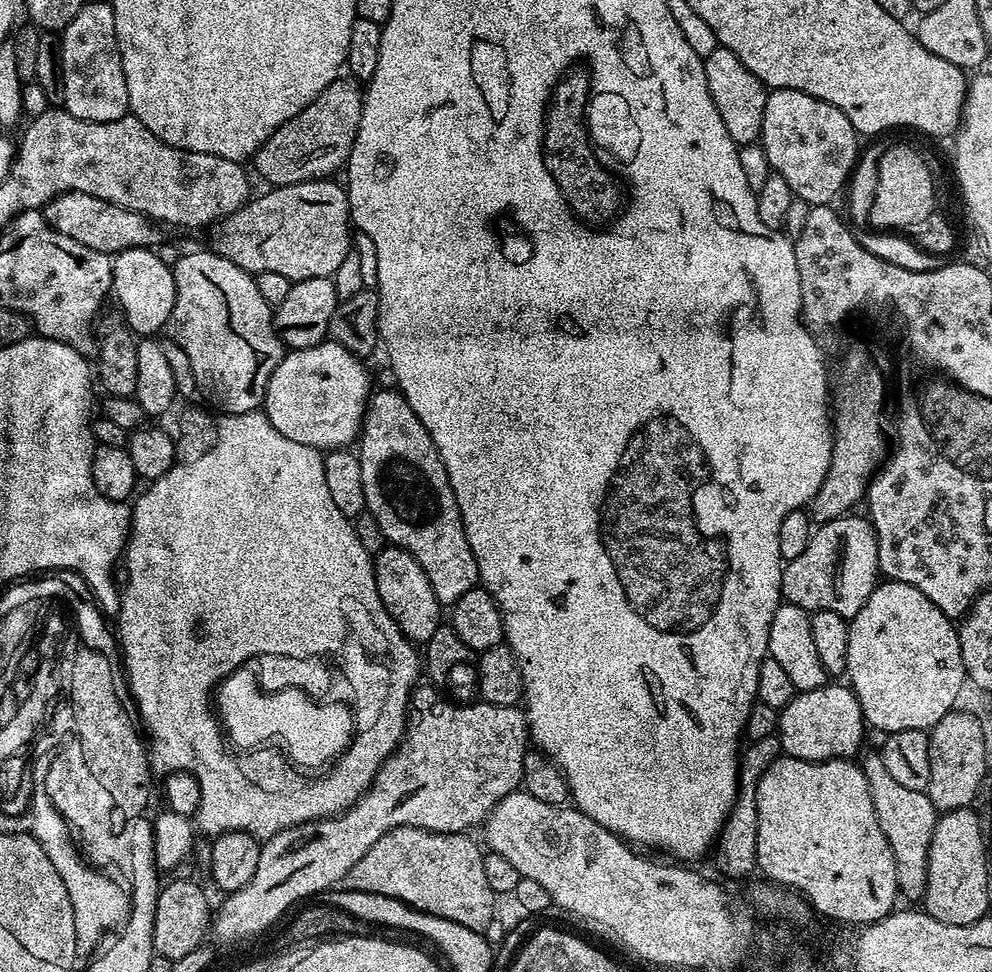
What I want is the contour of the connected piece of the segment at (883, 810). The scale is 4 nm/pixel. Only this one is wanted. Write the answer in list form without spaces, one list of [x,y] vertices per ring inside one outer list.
[[[879,751],[866,752],[863,753],[864,758],[861,757],[860,765],[866,774],[867,786],[870,787],[875,817],[878,818],[882,834],[886,836],[891,853],[894,854],[897,891],[903,897],[905,895],[910,900],[919,901],[924,897],[929,844],[933,838],[938,813],[925,791],[909,790],[891,777]]]

